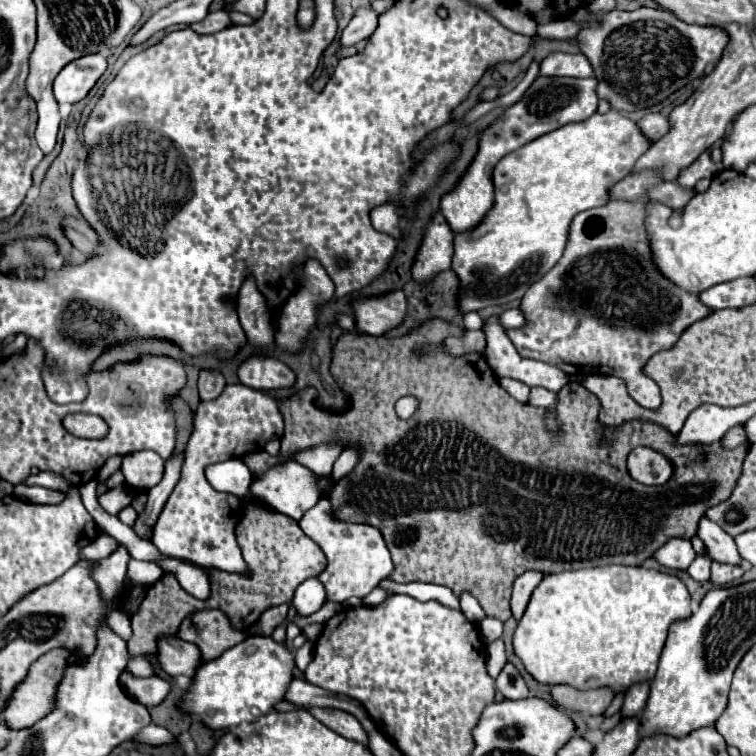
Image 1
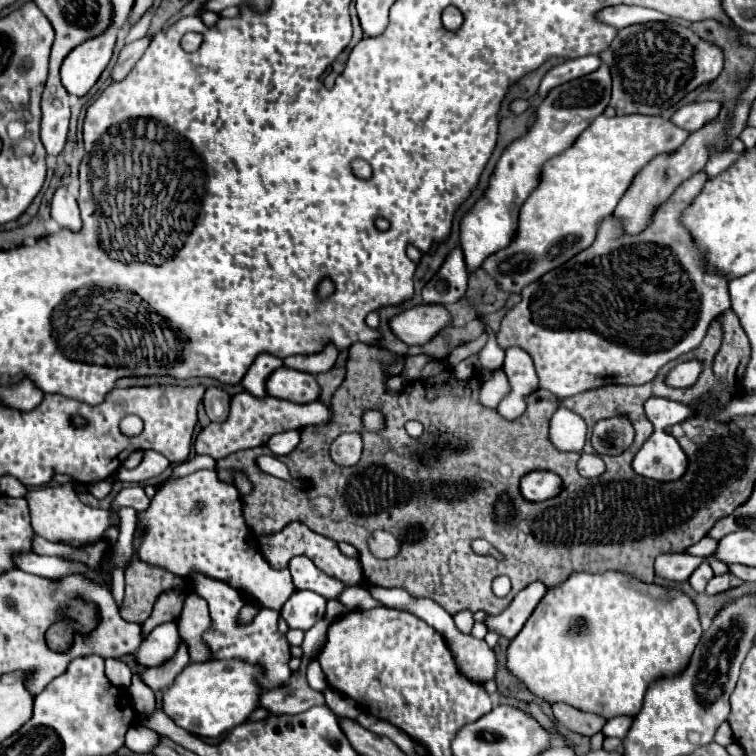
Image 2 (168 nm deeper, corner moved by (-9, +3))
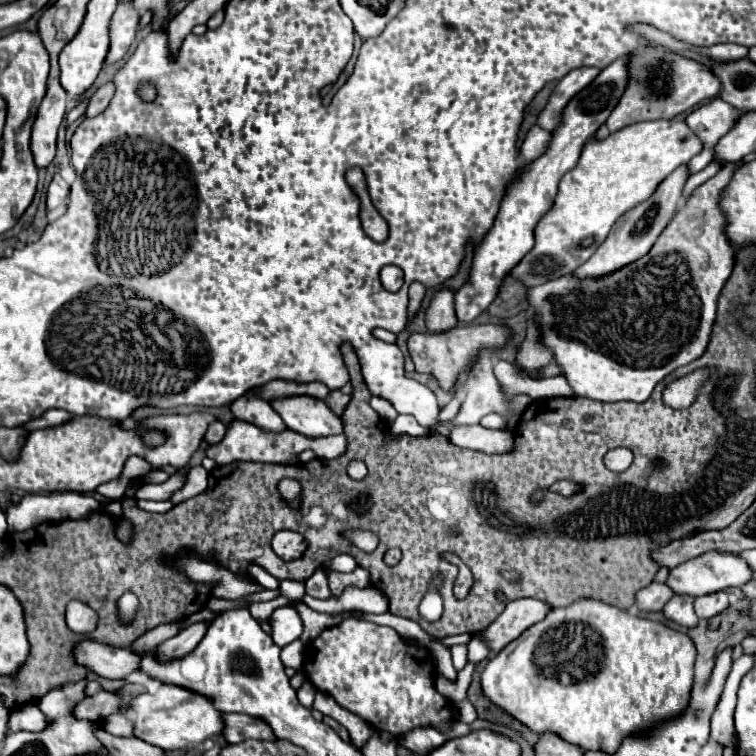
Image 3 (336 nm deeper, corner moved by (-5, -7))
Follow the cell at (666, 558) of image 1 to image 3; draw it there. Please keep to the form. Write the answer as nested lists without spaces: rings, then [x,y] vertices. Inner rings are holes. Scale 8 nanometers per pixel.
[[[648,584],[646,588],[638,590],[636,594],[636,606],[640,612],[660,612],[664,602],[672,598],[672,590],[666,584]]]

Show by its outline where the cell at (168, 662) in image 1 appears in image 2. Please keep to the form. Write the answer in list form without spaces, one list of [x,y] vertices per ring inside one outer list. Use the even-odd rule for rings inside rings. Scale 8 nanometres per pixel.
[[[174,622],[160,624],[150,632],[150,636],[136,650],[136,658],[144,666],[160,666],[170,660],[180,646],[178,628]]]

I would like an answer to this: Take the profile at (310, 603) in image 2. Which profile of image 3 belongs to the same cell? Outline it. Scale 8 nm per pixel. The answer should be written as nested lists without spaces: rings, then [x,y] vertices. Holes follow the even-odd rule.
[[[284,606],[284,608],[276,608],[270,616],[270,628],[272,628],[272,640],[276,646],[284,648],[286,644],[294,642],[300,638],[304,626],[302,620],[298,616],[298,612],[292,606]]]

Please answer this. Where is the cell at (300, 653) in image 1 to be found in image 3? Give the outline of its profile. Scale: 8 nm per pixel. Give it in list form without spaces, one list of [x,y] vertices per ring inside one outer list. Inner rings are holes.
[[[304,682],[304,686],[298,690],[298,700],[306,708],[312,708],[312,702],[314,702],[314,686],[310,682]]]

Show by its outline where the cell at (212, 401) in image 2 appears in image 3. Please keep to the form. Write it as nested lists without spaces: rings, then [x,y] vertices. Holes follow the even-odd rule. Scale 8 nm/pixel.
[[[218,420],[218,422],[210,424],[210,428],[208,428],[208,432],[206,432],[206,442],[208,442],[208,444],[218,444],[218,442],[224,438],[224,434],[226,434],[226,426]]]

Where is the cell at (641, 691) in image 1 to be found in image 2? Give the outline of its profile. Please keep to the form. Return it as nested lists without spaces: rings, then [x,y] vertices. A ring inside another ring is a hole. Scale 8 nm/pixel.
[[[616,716],[616,718],[610,718],[606,722],[606,726],[602,728],[604,736],[618,736],[618,738],[624,738],[628,734],[628,728],[632,726],[632,716]]]

